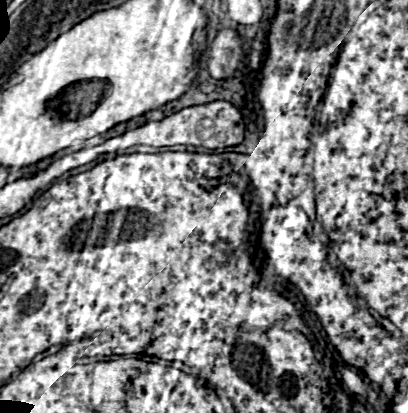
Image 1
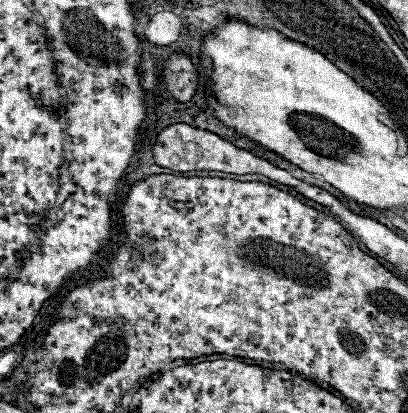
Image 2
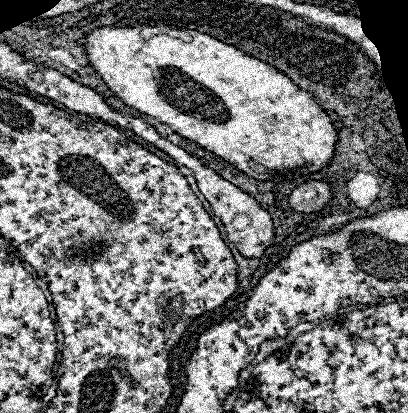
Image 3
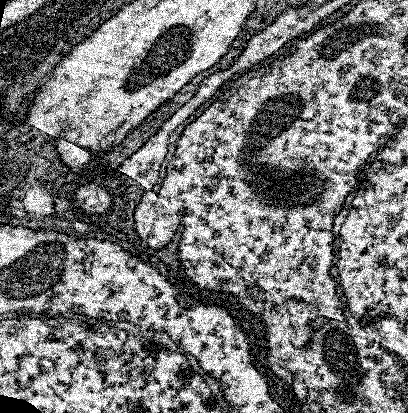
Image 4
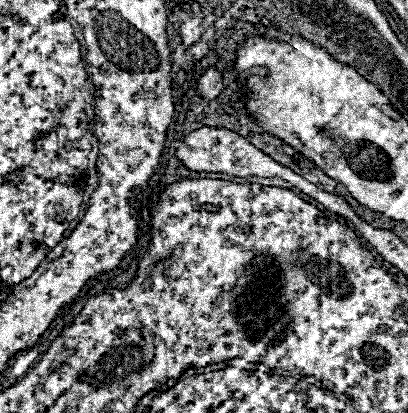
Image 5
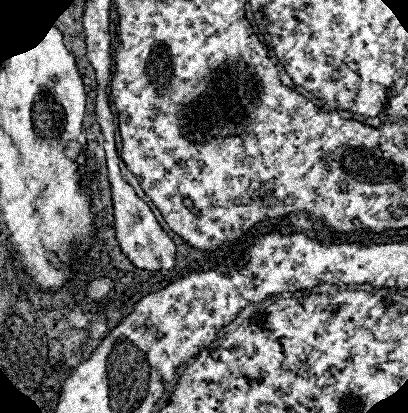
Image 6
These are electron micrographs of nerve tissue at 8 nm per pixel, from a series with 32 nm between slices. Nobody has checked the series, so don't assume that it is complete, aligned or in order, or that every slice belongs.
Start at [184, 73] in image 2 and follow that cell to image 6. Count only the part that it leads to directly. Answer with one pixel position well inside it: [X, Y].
[98, 289]

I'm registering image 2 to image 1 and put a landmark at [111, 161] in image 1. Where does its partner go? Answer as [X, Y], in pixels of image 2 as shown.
[282, 193]

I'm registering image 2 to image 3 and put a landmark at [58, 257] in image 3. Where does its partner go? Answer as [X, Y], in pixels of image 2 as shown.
[245, 330]

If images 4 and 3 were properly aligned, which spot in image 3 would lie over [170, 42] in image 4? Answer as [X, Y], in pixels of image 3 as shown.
[174, 81]

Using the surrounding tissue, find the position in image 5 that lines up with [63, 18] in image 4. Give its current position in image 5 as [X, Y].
[347, 28]

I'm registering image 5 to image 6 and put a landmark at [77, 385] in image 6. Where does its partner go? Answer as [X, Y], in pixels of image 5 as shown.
[155, 3]

